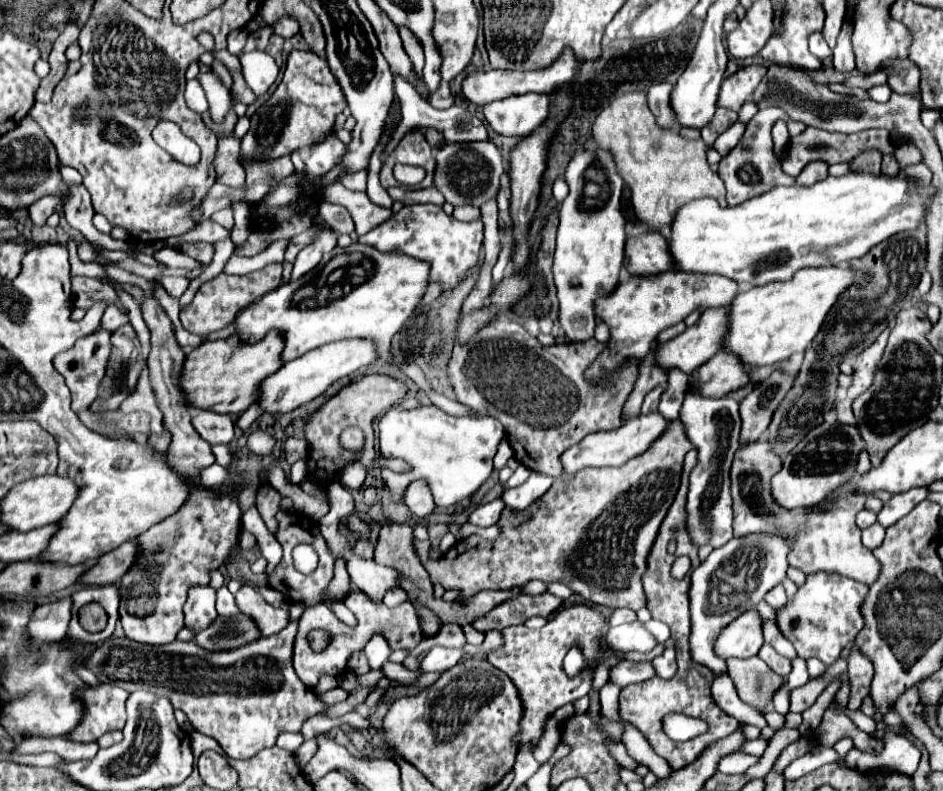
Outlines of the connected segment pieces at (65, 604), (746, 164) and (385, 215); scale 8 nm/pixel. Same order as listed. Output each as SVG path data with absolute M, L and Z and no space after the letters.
M62 598L52 604L42 604L32 614L32 622L28 626L34 646L44 642L56 642L66 636L68 622L72 618L72 598Z
M766 108L766 110L758 110L756 116L746 124L746 132L742 136L742 140L738 142L738 146L720 160L718 164L718 174L726 184L726 202L728 206L738 206L740 202L746 202L754 196L760 196L768 190L772 190L774 186L792 186L794 178L784 174L780 162L776 160L774 152L772 152L772 124L776 120L784 118L784 110L776 110L776 108Z
M336 180L334 184L328 186L328 190L324 192L324 202L334 202L334 204L342 204L354 224L356 224L356 234L368 234L372 228L380 226L382 222L386 222L392 216L392 210L384 210L380 206L372 206L370 198L364 192L352 192L346 190L340 180Z

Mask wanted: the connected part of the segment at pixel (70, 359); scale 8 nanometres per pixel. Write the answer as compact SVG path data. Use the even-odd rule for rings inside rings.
M98 326L94 332L90 332L88 336L76 340L76 344L66 350L66 352L60 352L56 358L54 358L54 368L64 376L66 380L66 386L70 388L70 394L72 394L72 410L74 412L82 412L86 408L90 408L90 404L96 400L98 396L98 386L106 374L106 366L108 366L108 358L110 358L110 352L112 352L112 342L110 342L110 336L112 332Z

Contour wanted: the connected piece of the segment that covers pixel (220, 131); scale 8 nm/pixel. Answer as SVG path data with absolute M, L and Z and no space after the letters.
M230 91L230 96L232 98L232 106L230 107L230 112L228 112L228 116L224 118L224 122L222 124L214 124L212 120L210 120L210 114L208 112L204 112L204 116L202 116L202 120L204 120L204 124L220 138L220 136L232 136L232 125L233 119L238 119L236 113L234 112L234 105L236 104L234 95L232 91Z

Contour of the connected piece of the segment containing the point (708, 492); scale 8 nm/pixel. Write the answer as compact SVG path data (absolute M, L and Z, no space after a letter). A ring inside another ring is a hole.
M692 386L684 394L680 408L680 420L684 420L688 438L698 448L698 466L690 474L690 492L688 492L688 532L692 540L702 546L710 544L714 548L726 544L732 538L732 496L730 496L730 464L734 452L738 450L740 436L740 416L736 400L706 398L698 394L698 388Z

